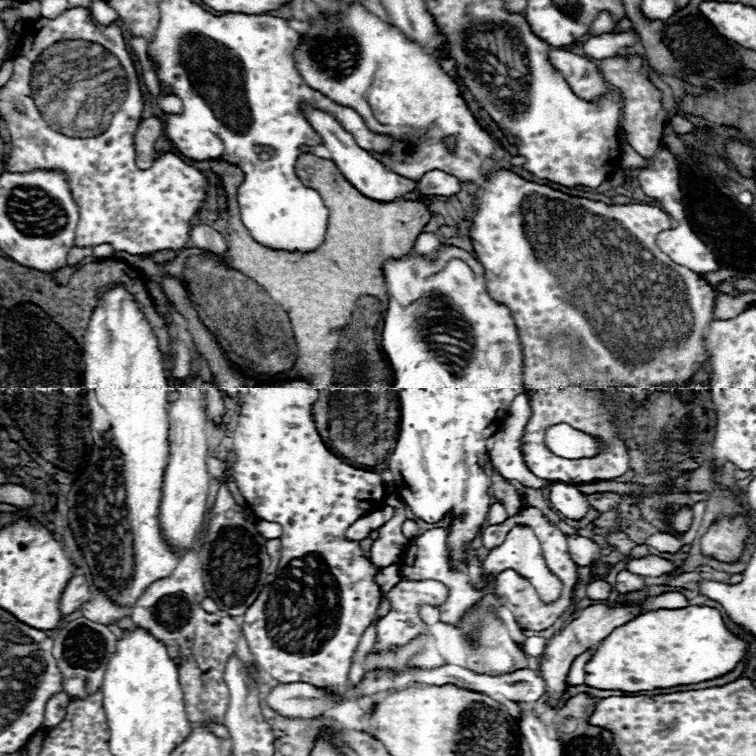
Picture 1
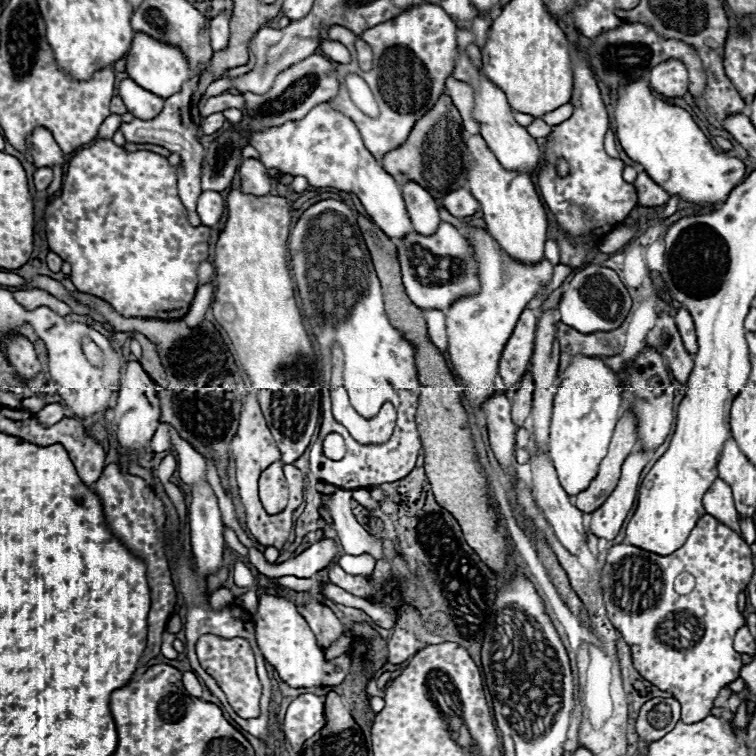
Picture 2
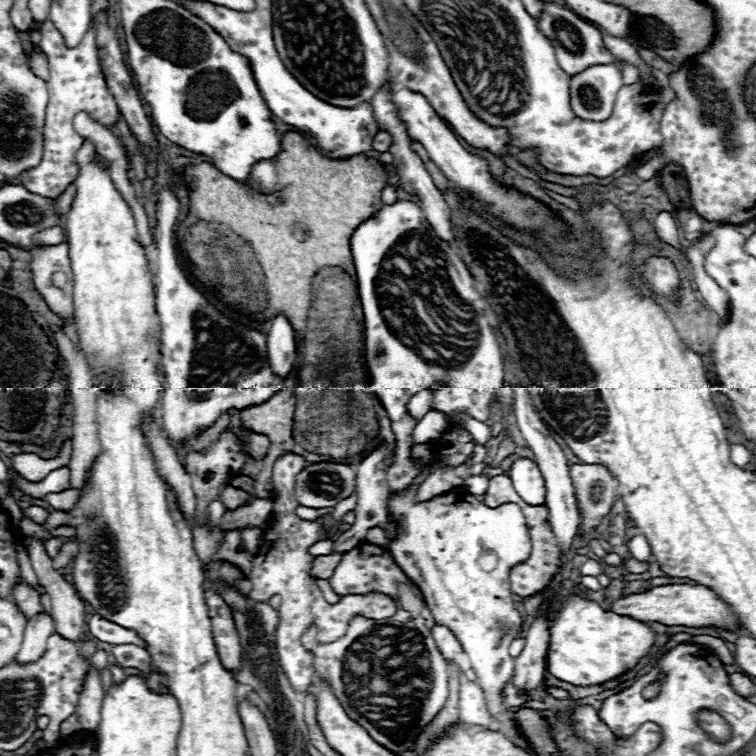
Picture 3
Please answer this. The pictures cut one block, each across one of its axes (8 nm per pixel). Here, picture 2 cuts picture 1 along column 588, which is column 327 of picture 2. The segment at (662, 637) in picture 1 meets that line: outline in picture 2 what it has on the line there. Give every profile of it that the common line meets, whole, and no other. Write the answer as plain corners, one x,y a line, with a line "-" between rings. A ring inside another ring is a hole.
260,596
258,612
252,618
256,622
256,640
264,658
276,668
278,676
292,688
322,688
338,686
348,674
348,656
326,660
324,650
316,644
316,638
304,618
298,614
296,606
280,596

